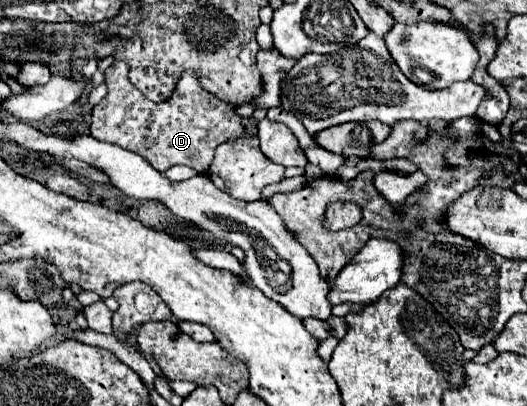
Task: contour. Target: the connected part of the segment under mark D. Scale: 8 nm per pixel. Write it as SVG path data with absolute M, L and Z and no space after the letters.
M115 61L107 67L105 81L109 93L93 109L91 135L145 157L161 173L173 165L187 165L197 173L207 173L215 147L231 139L257 135L257 121L253 117L239 117L235 103L225 103L205 91L195 71L185 73L173 95L161 103L149 101L133 87L125 61Z

